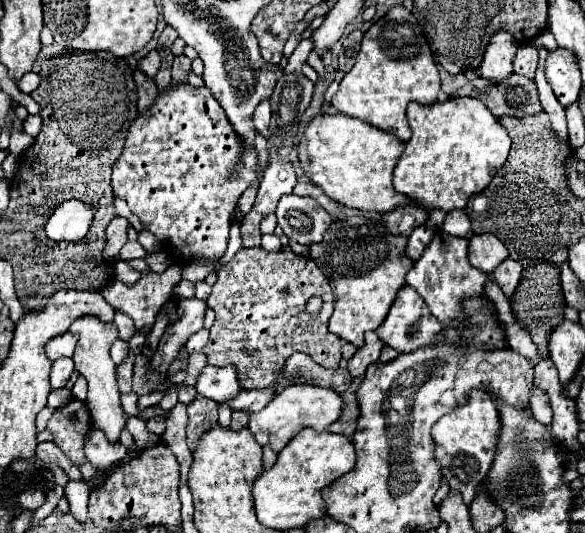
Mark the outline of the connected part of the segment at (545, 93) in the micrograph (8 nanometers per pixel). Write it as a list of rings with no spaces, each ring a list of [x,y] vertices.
[[[540,48],[540,64],[538,64],[538,70],[536,70],[536,86],[538,86],[538,94],[540,94],[540,104],[542,104],[544,112],[550,116],[550,122],[552,122],[552,128],[554,128],[558,140],[568,142],[568,130],[566,130],[566,120],[564,120],[564,106],[558,102],[558,98],[552,92],[552,88],[544,80],[544,56],[546,54],[548,54],[548,50]]]

